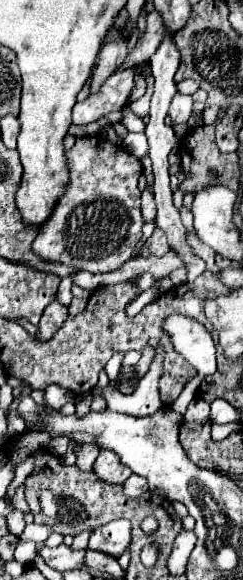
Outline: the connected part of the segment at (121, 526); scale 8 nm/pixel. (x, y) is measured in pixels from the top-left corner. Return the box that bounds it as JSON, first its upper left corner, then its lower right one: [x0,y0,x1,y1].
[89,519,131,557]

